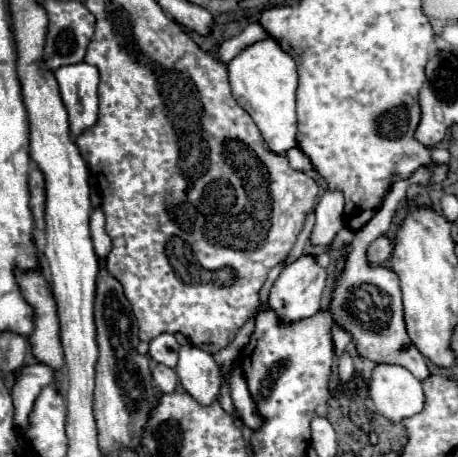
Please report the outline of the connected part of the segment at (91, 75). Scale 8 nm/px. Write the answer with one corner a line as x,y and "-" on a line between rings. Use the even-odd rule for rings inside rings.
82,61
56,69
54,77
68,111
70,133
80,135
98,119
98,69

